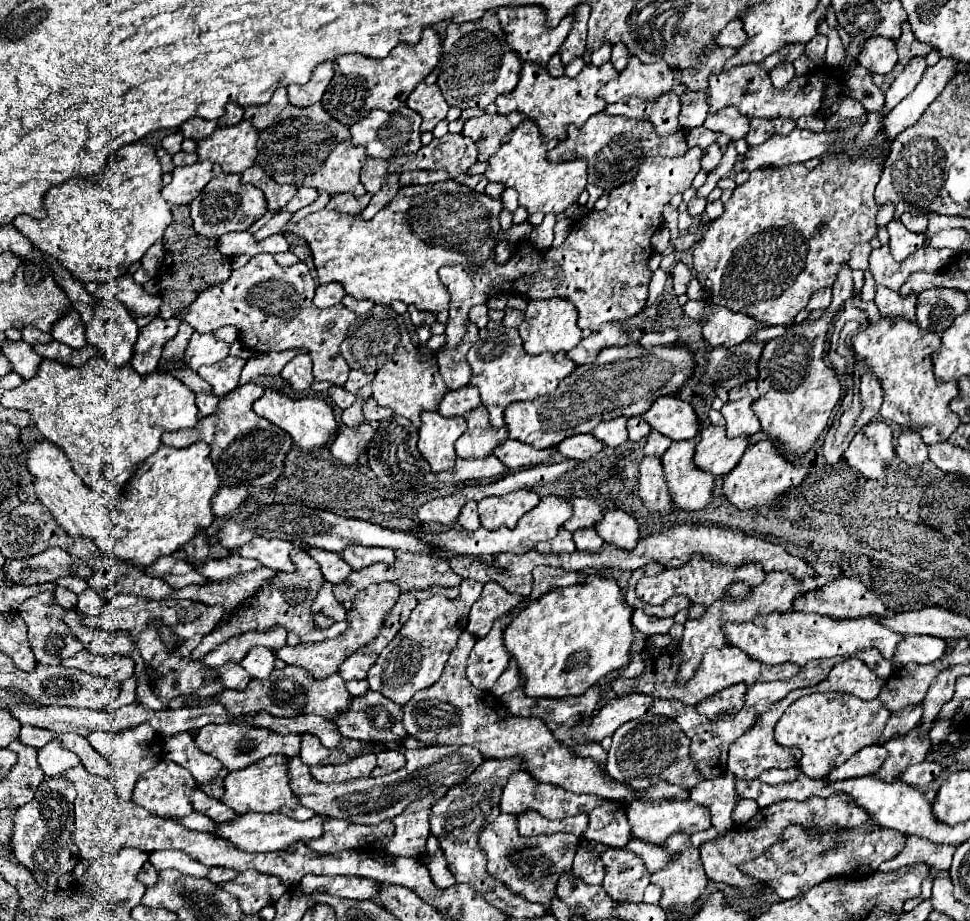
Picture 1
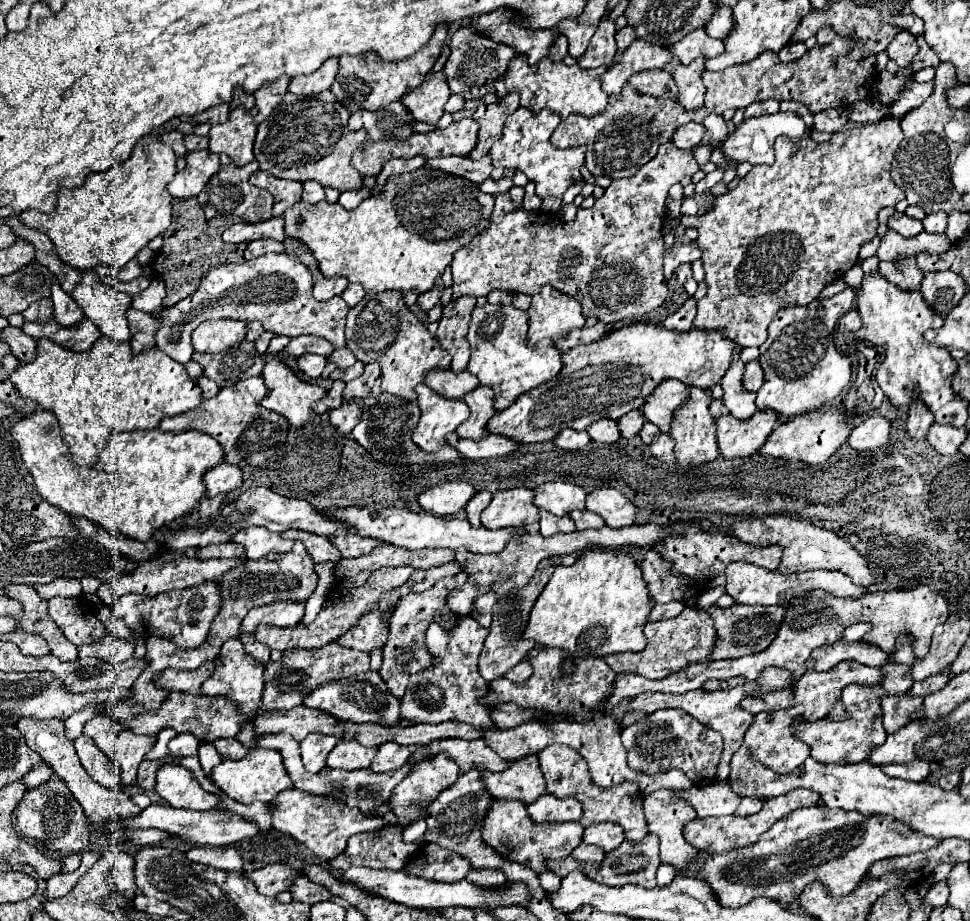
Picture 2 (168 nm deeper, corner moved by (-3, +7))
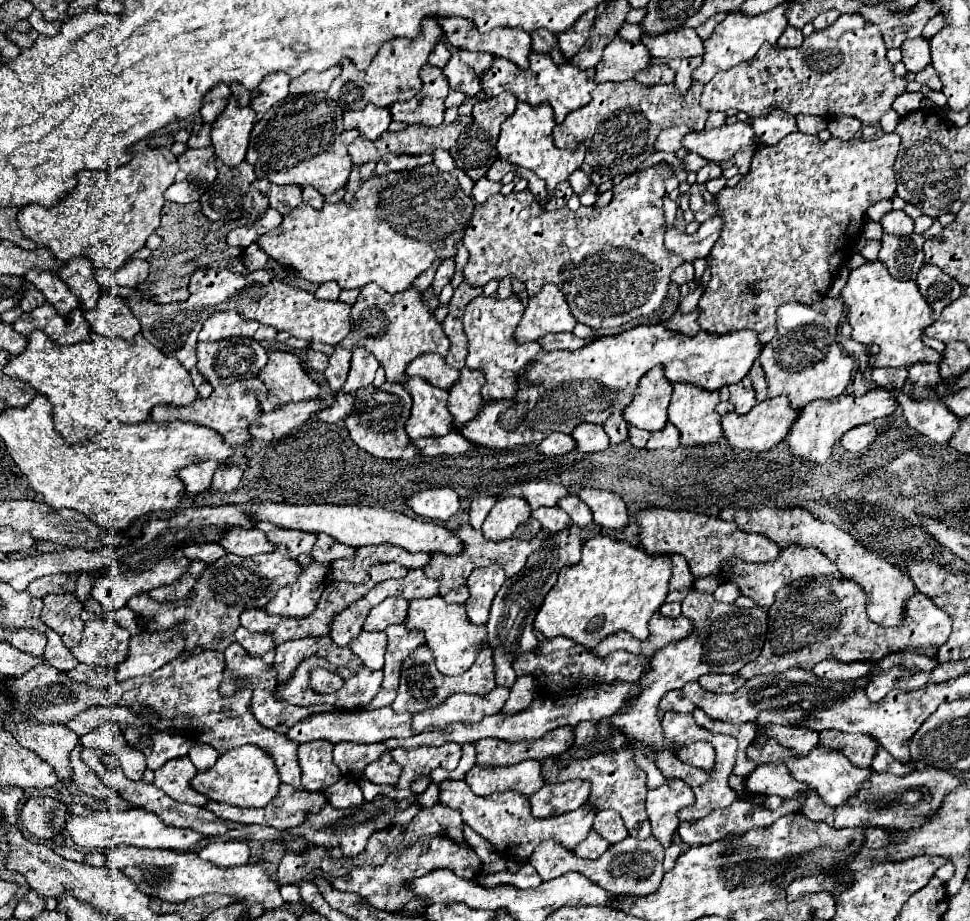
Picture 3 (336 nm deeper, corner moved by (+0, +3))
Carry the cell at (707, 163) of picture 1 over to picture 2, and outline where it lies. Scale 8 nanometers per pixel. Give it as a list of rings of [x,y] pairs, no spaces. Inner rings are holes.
[[[708,114],[706,120],[702,122],[706,126],[706,136],[704,136],[704,146],[710,146],[710,148],[718,148],[726,136],[728,136],[728,128],[726,128],[726,122],[722,116],[718,114]]]

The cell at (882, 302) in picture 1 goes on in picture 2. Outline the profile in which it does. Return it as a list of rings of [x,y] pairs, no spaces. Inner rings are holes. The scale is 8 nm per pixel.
[[[904,258],[898,262],[880,262],[880,274],[888,282],[892,282],[898,288],[904,288],[908,292],[920,290],[920,282],[924,278],[924,274],[916,268],[914,258]]]

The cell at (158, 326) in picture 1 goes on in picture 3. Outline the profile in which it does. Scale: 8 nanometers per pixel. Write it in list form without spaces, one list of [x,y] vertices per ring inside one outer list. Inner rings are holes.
[[[103,294],[103,298],[99,298],[97,306],[93,310],[85,312],[85,320],[89,322],[93,332],[121,336],[127,342],[131,342],[135,338],[135,334],[141,330],[139,322],[127,308],[125,298],[117,298],[111,294]]]

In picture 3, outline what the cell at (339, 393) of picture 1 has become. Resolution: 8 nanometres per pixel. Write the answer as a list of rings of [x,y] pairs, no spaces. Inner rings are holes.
[[[333,396],[325,400],[303,400],[297,404],[281,406],[273,412],[263,412],[253,424],[249,424],[249,434],[257,440],[273,440],[285,436],[289,430],[305,424],[317,410],[323,410],[333,404]]]

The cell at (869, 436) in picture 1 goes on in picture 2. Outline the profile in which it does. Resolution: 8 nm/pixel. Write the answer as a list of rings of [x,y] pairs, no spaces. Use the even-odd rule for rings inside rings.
[[[870,416],[860,426],[856,426],[848,438],[848,444],[858,450],[878,450],[884,448],[890,438],[890,422],[884,416]]]

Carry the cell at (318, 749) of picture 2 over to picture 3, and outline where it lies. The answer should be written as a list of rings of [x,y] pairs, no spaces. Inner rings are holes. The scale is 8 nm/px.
[[[323,740],[299,746],[297,758],[301,766],[301,782],[307,792],[325,792],[341,778],[339,768],[333,764],[331,752],[333,744]]]

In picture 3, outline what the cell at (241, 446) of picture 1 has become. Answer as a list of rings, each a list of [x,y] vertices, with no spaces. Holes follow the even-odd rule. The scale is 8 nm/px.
[[[257,376],[249,378],[249,380],[237,380],[229,386],[217,386],[209,398],[197,398],[193,404],[189,406],[171,406],[171,404],[157,404],[157,408],[151,410],[151,418],[155,422],[169,422],[169,420],[189,420],[189,422],[197,422],[197,424],[205,424],[213,430],[217,430],[221,436],[223,432],[227,432],[223,438],[227,444],[231,444],[233,448],[245,440],[251,440],[249,434],[249,422],[253,422],[259,414],[261,414],[261,406],[257,400],[257,392],[265,392],[265,386],[261,384],[261,380]]]

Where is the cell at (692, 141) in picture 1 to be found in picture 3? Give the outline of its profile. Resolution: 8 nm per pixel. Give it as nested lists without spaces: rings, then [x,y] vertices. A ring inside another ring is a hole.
[[[673,126],[673,128],[667,128],[663,130],[659,136],[657,136],[657,144],[655,144],[655,150],[657,152],[677,152],[683,144],[683,136],[691,132],[687,126]]]

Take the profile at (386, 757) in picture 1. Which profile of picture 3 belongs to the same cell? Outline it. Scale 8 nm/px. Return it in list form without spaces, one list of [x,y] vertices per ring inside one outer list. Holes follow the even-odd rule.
[[[385,752],[377,762],[367,764],[365,768],[365,776],[373,782],[373,784],[391,784],[395,786],[401,774],[401,766],[391,758],[389,752]]]

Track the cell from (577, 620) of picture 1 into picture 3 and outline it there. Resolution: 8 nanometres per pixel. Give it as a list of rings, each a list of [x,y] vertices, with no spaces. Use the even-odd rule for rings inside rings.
[[[595,536],[585,542],[581,562],[575,566],[565,566],[561,570],[557,584],[545,596],[545,602],[535,618],[535,630],[539,630],[545,638],[555,636],[571,638],[589,650],[597,646],[603,638],[619,630],[633,634],[637,640],[647,640],[649,638],[647,622],[665,602],[669,578],[671,578],[671,560],[667,554],[647,554],[643,548],[635,548],[627,542],[609,536]]]

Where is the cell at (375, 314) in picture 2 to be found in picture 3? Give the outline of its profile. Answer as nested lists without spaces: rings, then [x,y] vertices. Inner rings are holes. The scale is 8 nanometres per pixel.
[[[367,284],[361,288],[357,302],[351,306],[351,332],[343,340],[345,348],[355,344],[365,346],[385,368],[389,382],[407,382],[407,364],[423,352],[435,352],[445,356],[449,350],[449,338],[443,326],[429,312],[421,300],[421,292],[409,288],[401,294],[387,294],[377,284]]]

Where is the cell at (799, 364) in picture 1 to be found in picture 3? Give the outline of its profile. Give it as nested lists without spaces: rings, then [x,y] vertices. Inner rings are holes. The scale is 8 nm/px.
[[[823,298],[819,304],[805,306],[789,302],[777,310],[777,336],[765,344],[759,360],[767,374],[769,396],[785,394],[793,408],[801,410],[817,398],[841,396],[851,382],[853,358],[843,352],[837,342],[837,328],[843,318],[843,302],[837,298]]]

